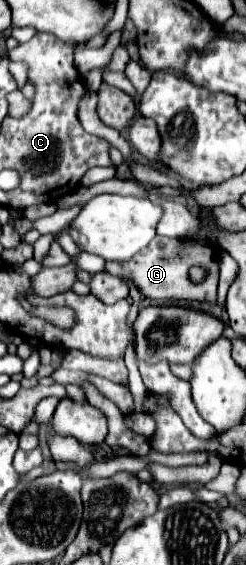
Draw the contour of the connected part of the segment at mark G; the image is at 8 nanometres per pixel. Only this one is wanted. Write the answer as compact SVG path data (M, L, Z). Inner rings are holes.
M157 236L131 264L107 264L107 272L119 278L133 278L135 286L141 290L145 298L151 298L155 302L167 302L167 300L207 300L215 302L217 300L217 280L219 280L219 262L217 262L217 252L211 252L205 244L195 244L187 256L179 258L179 244L175 244L175 238L163 238ZM191 266L201 266L207 270L207 276L203 282L191 282L189 278L189 268Z

